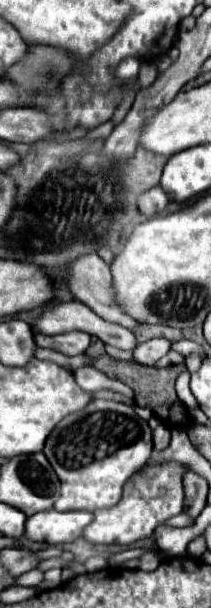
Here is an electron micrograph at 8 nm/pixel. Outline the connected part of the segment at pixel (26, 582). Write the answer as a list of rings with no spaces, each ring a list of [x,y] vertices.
[[[38,568],[30,570],[30,572],[22,574],[22,576],[18,576],[18,584],[20,586],[38,586],[42,580],[44,580],[44,572],[40,572]]]

